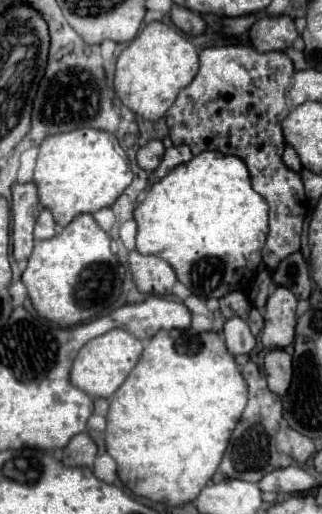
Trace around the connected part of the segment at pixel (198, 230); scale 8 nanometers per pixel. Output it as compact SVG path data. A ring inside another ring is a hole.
M204 151L156 181L146 191L144 201L134 209L134 221L138 225L138 253L166 259L166 263L174 267L178 281L184 283L194 295L220 299L234 289L242 289L246 283L244 279L254 275L258 269L262 261L260 251L268 235L268 203L252 189L250 175L242 159L222 155L218 151Z

